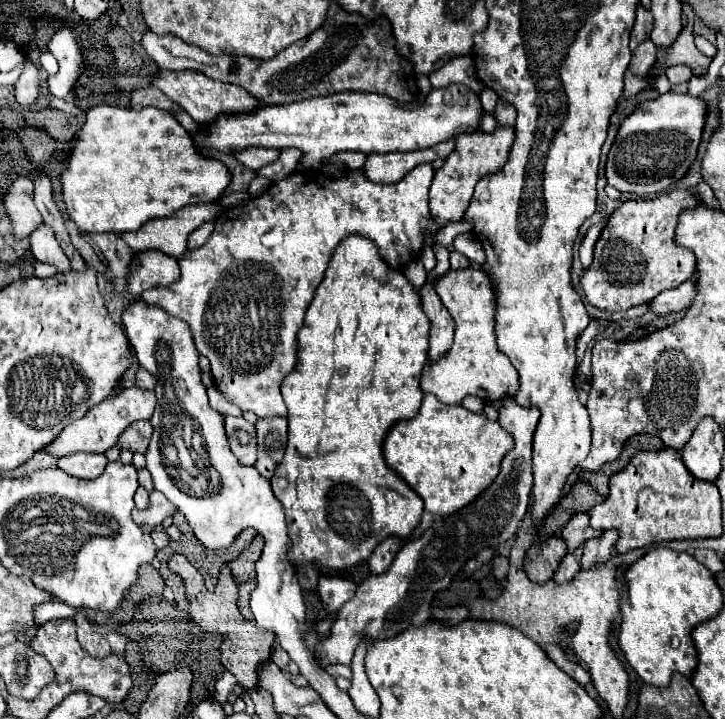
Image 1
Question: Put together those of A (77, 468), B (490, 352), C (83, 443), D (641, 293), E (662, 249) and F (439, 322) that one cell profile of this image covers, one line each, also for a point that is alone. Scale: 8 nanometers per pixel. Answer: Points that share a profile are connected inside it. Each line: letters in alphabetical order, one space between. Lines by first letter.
A
B
C
D E
F

